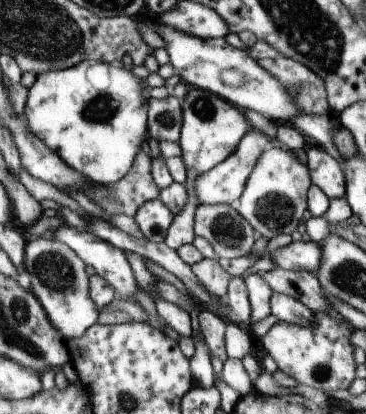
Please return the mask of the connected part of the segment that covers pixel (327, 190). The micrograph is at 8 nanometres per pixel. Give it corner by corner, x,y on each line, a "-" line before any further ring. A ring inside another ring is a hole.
319,147
306,152
307,171
311,184
316,185
327,199
339,199
345,195
342,165

